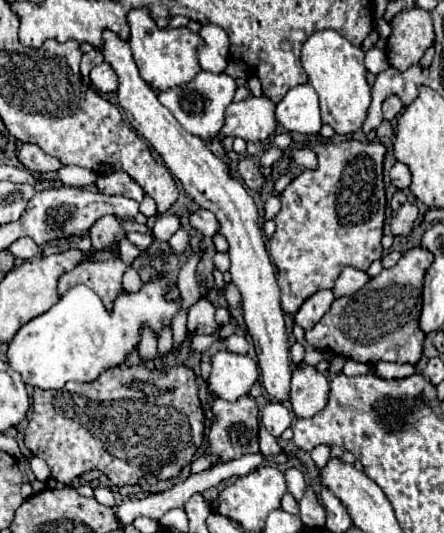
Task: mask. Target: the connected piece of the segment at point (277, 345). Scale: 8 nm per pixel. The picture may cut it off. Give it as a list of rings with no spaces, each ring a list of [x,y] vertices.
[[[104,30],[102,38],[104,38],[104,44],[102,44],[104,62],[110,64],[110,68],[118,76],[118,102],[126,114],[128,124],[160,154],[166,168],[182,184],[184,192],[198,206],[210,210],[218,218],[220,234],[228,240],[228,246],[230,246],[228,252],[230,252],[232,284],[236,284],[242,294],[244,320],[246,320],[248,332],[252,334],[254,348],[258,354],[262,386],[274,400],[286,402],[292,374],[290,374],[290,354],[288,354],[288,340],[286,340],[286,328],[284,328],[284,312],[280,306],[276,268],[266,252],[262,230],[258,224],[258,208],[252,196],[246,192],[240,180],[232,178],[228,164],[222,158],[214,156],[202,138],[186,132],[180,126],[180,122],[172,116],[172,112],[158,102],[154,90],[138,74],[130,44],[112,30]]]

